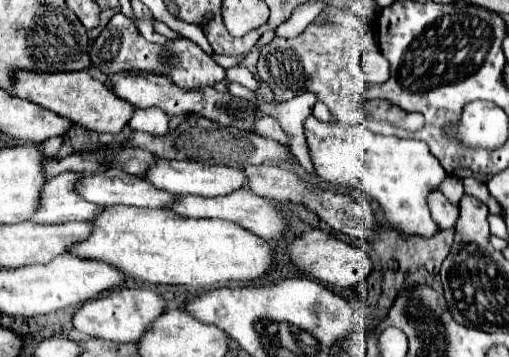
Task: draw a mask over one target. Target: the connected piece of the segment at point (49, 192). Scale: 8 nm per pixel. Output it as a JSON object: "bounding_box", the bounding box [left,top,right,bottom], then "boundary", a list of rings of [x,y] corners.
{"bounding_box":[31,172,105,224],"boundary":[[[63,172],[49,180],[43,190],[43,198],[39,210],[31,220],[45,224],[63,224],[71,220],[93,220],[105,208],[87,202],[75,190],[79,182],[79,174]]]}

